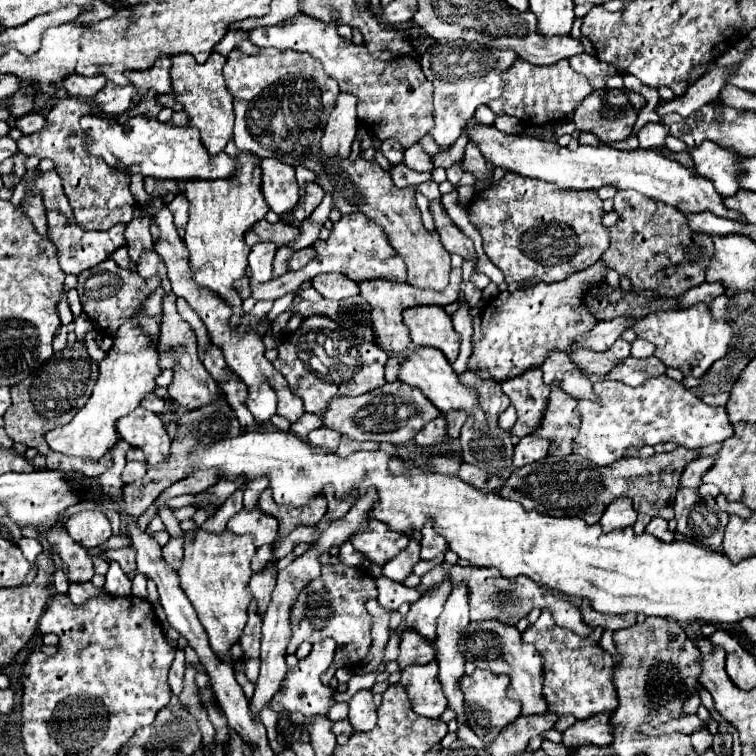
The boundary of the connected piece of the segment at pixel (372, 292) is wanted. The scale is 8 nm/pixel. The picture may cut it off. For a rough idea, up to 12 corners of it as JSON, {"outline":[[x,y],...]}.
{"outline":[[462,269],[447,292],[371,280],[359,284],[373,334],[387,356],[403,360],[411,336],[403,308],[459,300]]}

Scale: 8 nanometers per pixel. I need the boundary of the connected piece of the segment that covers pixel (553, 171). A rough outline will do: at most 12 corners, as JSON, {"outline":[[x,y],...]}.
{"outline":[[465,132],[495,166],[559,188],[637,190],[679,212],[735,216],[711,180],[659,150]]}

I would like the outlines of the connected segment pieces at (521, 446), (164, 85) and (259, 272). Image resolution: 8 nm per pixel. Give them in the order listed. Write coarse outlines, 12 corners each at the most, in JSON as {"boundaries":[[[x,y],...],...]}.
{"boundaries":[[[525,436],[515,446],[513,466],[543,460],[551,440]],[[163,64],[127,72],[141,102],[149,90],[173,92],[169,68]],[[255,244],[249,254],[251,280],[273,278],[275,244]]]}

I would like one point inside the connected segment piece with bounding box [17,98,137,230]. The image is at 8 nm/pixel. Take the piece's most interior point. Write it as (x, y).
(99, 194)

